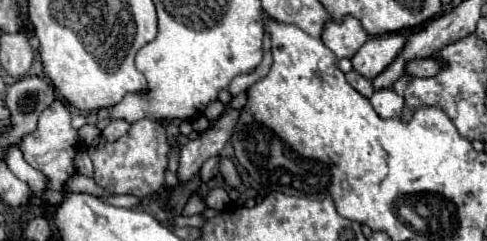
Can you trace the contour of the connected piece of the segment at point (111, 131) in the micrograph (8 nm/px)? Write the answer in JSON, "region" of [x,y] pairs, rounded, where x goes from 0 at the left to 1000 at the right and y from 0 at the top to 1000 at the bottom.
{"region":[[[232,498],[220,531],[211,531],[211,548],[207,548],[207,564],[216,573],[216,581],[224,581],[224,589],[232,589],[232,581],[240,581],[240,573],[248,573],[253,556],[261,556],[261,539],[265,539],[265,506],[257,506],[257,498]]]}

